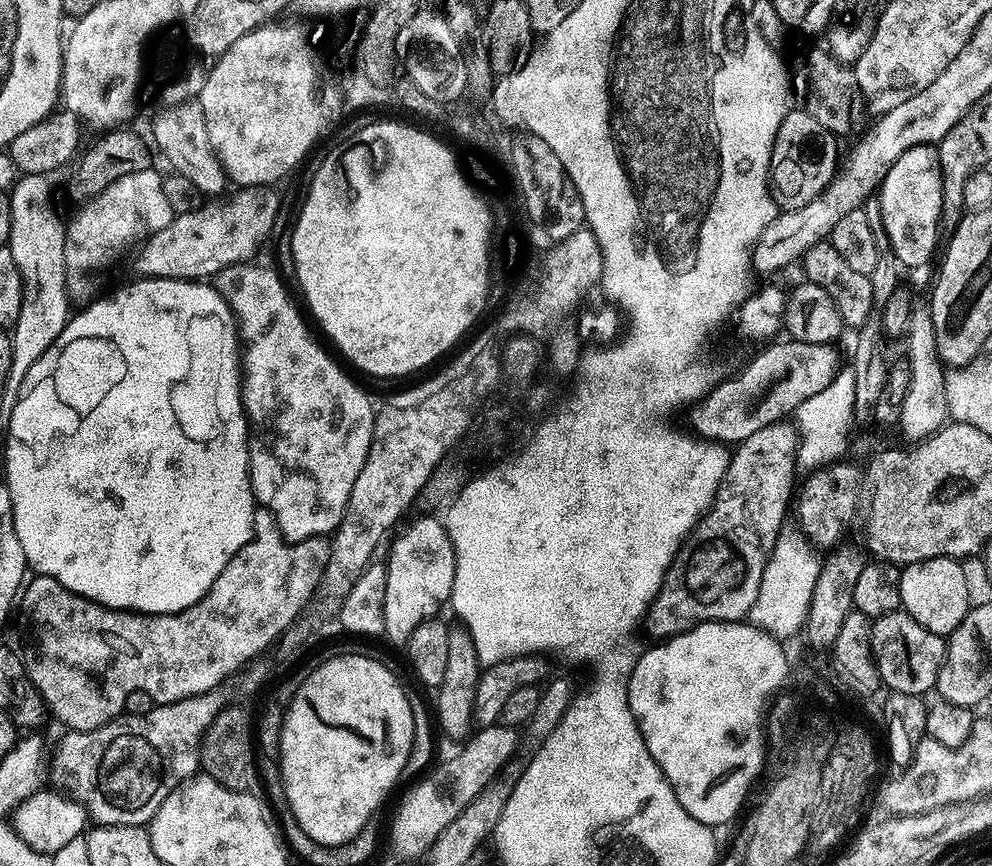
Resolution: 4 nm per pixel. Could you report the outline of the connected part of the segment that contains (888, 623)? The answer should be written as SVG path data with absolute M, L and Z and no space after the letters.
M892 611L874 620L872 652L885 689L915 696L924 696L928 691L931 693L935 689L940 667L944 665L945 651L945 637L926 630L926 626L914 622L906 611Z

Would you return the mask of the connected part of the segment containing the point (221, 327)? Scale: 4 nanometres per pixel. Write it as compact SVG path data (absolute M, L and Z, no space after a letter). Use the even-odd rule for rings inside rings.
M167 278L143 279L118 289L113 296L104 296L101 300L94 301L89 308L82 309L77 316L75 313L62 330L62 334L58 334L58 338L50 346L50 350L46 350L46 354L42 354L42 358L38 358L38 362L34 362L34 366L30 366L30 370L20 387L20 397L14 406L14 414L10 414L10 418L6 421L8 445L4 448L4 476L8 479L6 487L12 499L14 530L18 534L18 542L22 542L22 554L26 554L28 567L35 575L54 578L54 582L66 586L66 590L70 590L87 600L98 602L107 608L123 608L126 612L149 612L151 616L161 616L167 612L186 610L190 606L194 606L194 602L198 602L208 593L210 586L214 586L214 578L218 578L218 574L222 574L222 570L226 570L226 562L230 562L230 558L234 558L234 554L238 554L238 550L242 550L242 546L246 546L246 542L252 540L252 522L258 505L256 496L252 492L252 483L248 473L250 429L248 417L244 414L244 403L240 400L242 354L238 349L238 329L231 309L211 283L199 280L169 280Z

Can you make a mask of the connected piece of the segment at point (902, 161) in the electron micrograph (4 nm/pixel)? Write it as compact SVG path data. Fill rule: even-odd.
M931 144L914 145L906 150L880 183L878 195L881 200L882 226L889 236L894 254L905 269L925 267L926 261L938 240L939 214L942 209L942 186L939 154Z

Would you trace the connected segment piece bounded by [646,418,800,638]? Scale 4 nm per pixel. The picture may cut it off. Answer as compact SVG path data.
M788 418L770 426L762 426L762 430L750 434L750 438L735 445L712 507L701 516L684 545L680 547L678 555L672 559L660 592L652 603L646 622L648 626L656 628L660 635L657 637L676 636L696 624L705 624L707 620L743 621L751 613L758 598L768 555L782 531L781 524L788 510L788 498L792 494L792 479L798 473L796 450L799 447L800 434L797 425Z

